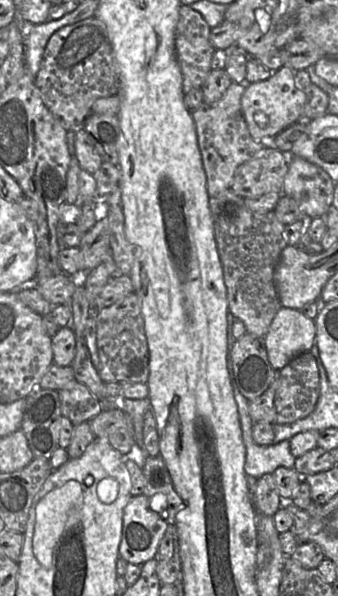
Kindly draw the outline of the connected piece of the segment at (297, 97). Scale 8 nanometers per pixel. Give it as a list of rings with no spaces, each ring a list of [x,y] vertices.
[[[283,66],[272,71],[266,80],[247,83],[241,97],[241,108],[249,133],[255,140],[261,140],[264,136],[274,137],[303,115],[307,95],[304,90],[296,87],[294,73],[289,66]]]

